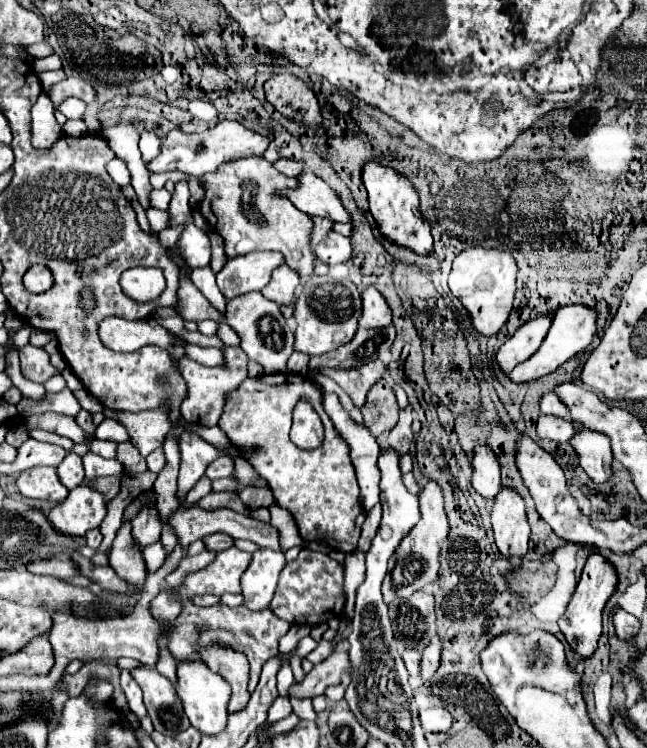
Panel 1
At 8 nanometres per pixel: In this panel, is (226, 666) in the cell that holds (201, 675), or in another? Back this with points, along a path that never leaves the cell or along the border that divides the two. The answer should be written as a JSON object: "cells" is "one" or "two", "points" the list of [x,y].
{"cells":"two","points":[[204,662],[215,674],[220,674],[221,678],[224,678],[225,682],[229,683],[231,699],[228,711],[230,714]]}

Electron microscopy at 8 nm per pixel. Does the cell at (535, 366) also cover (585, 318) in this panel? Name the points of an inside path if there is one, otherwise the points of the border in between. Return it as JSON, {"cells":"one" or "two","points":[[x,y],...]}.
{"cells":"one","points":[[564,341]]}

